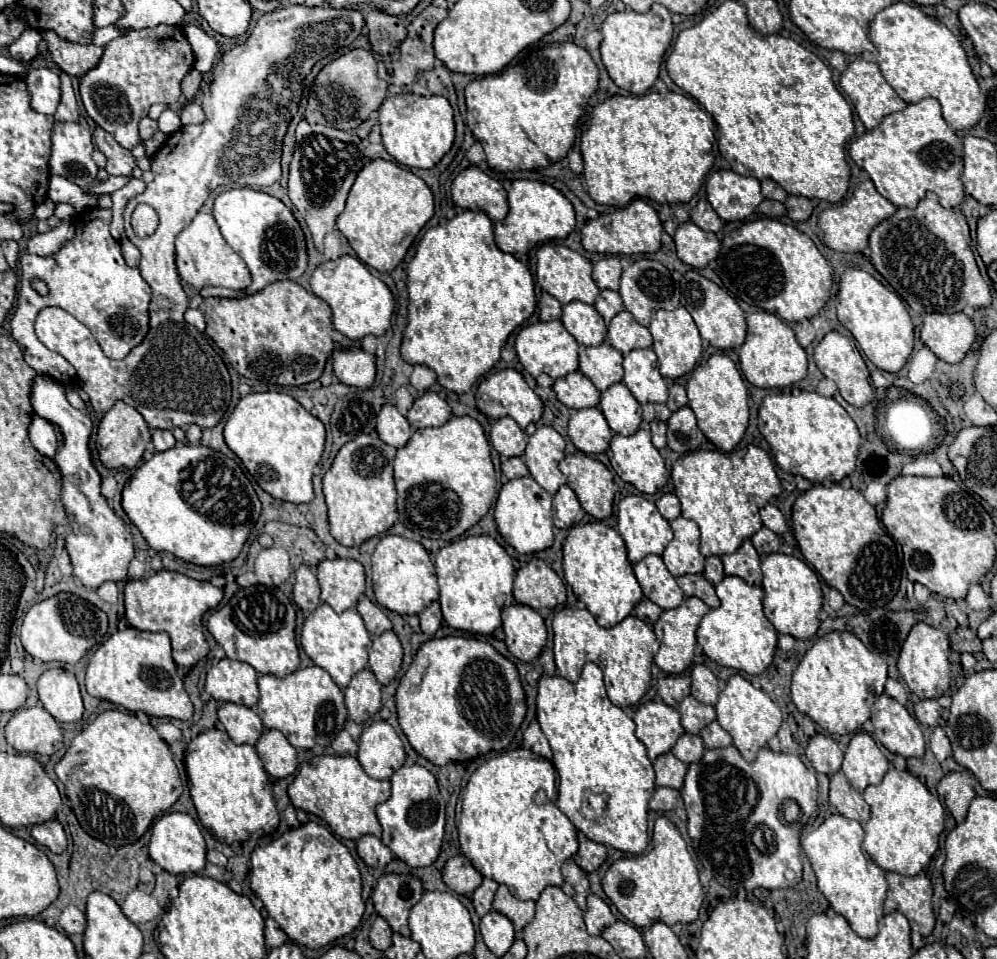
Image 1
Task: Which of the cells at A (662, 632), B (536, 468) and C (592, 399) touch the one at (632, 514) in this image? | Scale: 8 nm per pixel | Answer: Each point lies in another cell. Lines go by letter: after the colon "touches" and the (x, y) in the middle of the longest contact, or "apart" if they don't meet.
A: apart
B: apart
C: apart

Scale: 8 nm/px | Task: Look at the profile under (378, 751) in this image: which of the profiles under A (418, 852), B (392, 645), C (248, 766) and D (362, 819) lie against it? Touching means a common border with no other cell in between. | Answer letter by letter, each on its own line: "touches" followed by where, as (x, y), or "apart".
A: touches (397, 770)
B: apart
C: apart
D: touches (366, 772)

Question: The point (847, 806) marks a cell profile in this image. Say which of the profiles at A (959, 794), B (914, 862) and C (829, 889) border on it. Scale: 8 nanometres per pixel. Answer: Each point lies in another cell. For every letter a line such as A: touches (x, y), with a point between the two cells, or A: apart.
A: apart
B: touches (868, 806)
C: touches (853, 819)

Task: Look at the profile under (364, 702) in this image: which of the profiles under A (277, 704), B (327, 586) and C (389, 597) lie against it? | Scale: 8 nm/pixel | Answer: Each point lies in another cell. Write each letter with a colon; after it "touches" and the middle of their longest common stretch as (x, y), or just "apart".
A: touches (345, 705)
B: apart
C: apart

